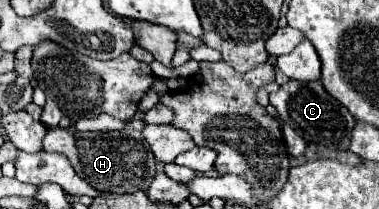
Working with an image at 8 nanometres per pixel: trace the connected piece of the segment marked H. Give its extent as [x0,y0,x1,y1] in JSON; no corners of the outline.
[42,119,156,193]

